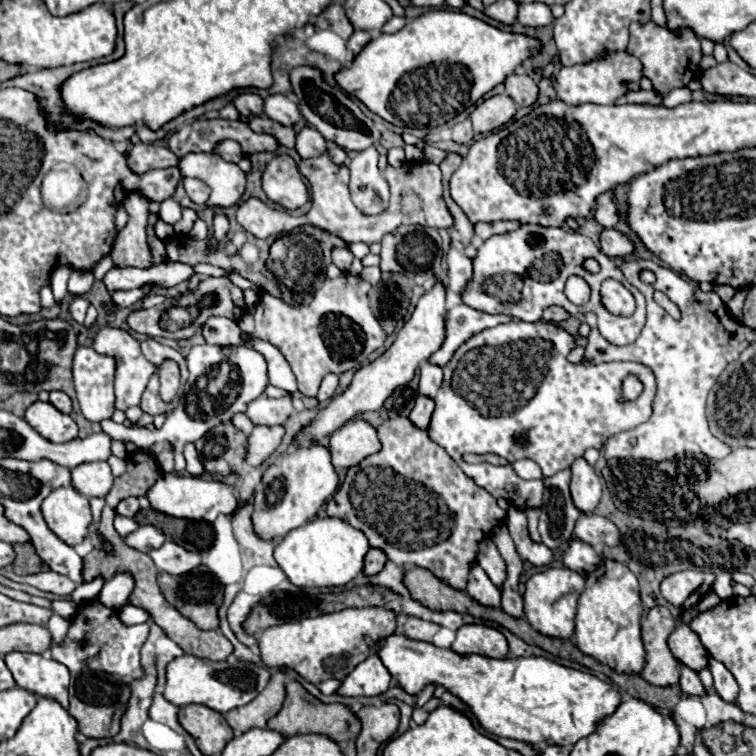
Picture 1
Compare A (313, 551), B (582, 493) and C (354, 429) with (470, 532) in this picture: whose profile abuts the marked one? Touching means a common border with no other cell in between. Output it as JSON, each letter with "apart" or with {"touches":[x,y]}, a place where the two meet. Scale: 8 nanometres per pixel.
{"A":{"touches":[352,526]},"B":"apart","C":{"touches":[372,453]}}

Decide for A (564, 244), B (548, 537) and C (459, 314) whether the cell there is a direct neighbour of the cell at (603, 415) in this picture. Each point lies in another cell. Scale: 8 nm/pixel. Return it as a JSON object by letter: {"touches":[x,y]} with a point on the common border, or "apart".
{"A":{"touches":[526,321]},"B":{"touches":[544,485]},"C":{"touches":[474,335]}}

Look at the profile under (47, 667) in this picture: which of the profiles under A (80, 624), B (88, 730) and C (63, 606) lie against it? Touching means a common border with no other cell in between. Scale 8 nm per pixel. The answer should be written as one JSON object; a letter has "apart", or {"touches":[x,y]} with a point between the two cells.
{"A":{"touches":[63,665]},"B":{"touches":[68,693]},"C":"apart"}

